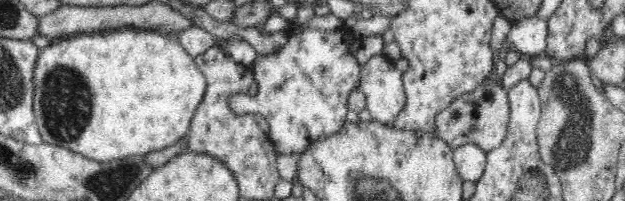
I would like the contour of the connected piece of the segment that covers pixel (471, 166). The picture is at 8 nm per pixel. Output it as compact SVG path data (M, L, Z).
M466 143L456 147L452 156L457 173L464 181L477 182L482 177L487 163L483 148L474 143Z

